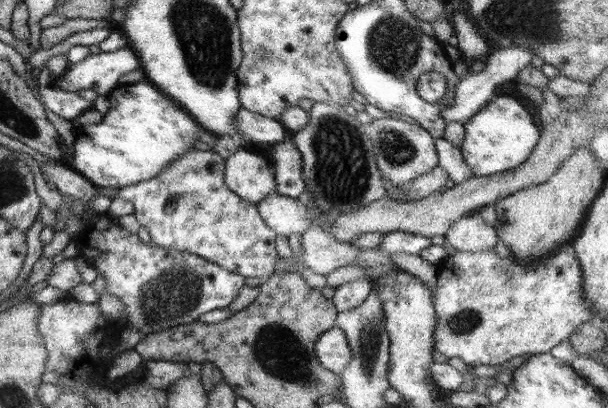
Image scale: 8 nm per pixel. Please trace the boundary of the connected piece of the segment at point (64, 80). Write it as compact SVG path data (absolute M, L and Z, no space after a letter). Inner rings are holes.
M130 47L116 50L116 52L92 52L86 59L79 63L71 63L71 67L66 69L60 78L52 80L52 86L60 90L78 93L79 89L90 89L97 92L98 95L106 95L109 91L119 84L120 76L126 72L132 72L140 68L140 59L134 54Z

